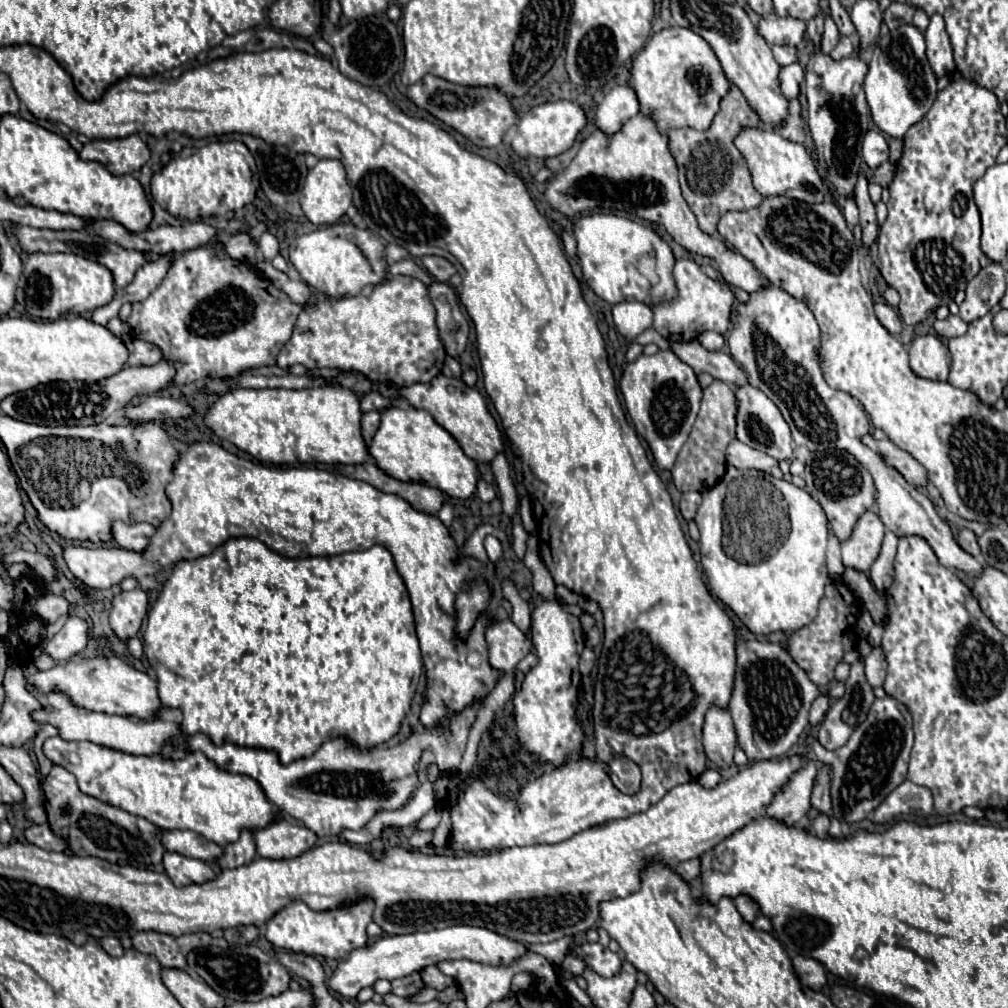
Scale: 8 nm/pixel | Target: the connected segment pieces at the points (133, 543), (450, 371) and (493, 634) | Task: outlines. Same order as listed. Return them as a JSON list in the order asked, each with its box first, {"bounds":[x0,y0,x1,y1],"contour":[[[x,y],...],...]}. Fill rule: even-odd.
[{"bounds":[113,522,155,552],"contour":[[[115,522],[113,524],[113,540],[117,542],[117,546],[127,548],[127,550],[135,550],[135,552],[145,552],[145,548],[149,546],[149,538],[155,534],[155,526],[151,524],[135,524],[135,526],[127,526],[125,522]]]},{"bounds":[442,355,462,378],"contour":[[[447,355],[442,368],[442,373],[450,378],[460,378],[462,375],[462,368],[457,360]]]},{"bounds":[485,620,533,672],"contour":[[[511,620],[489,626],[485,638],[489,642],[489,664],[499,672],[515,672],[519,660],[533,650],[533,642]]]}]

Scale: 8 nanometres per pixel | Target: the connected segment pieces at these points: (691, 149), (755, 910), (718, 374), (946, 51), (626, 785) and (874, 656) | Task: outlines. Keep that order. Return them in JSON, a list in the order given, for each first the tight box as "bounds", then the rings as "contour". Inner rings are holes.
[{"bounds":[669,84,765,236],"contour":[[[731,84],[725,100],[721,100],[721,112],[713,118],[713,124],[707,130],[693,128],[675,128],[669,132],[671,152],[679,166],[679,182],[683,196],[691,212],[699,220],[699,228],[711,236],[717,234],[719,218],[729,210],[749,210],[761,204],[763,196],[751,184],[751,172],[745,164],[745,158],[735,148],[733,140],[743,128],[765,128],[757,112],[749,106],[743,92]],[[707,142],[709,142],[709,160],[707,160]]]},{"bounds":[735,896,759,922],"contour":[[[737,896],[735,898],[735,906],[739,910],[739,914],[747,920],[747,922],[753,922],[759,914],[759,904],[753,902],[749,896]]]},{"bounds":[671,340,747,386],"contour":[[[697,340],[693,342],[675,342],[671,344],[671,350],[685,362],[689,364],[697,374],[707,372],[713,378],[719,378],[721,382],[729,382],[731,386],[743,386],[747,384],[745,372],[733,362],[733,358],[725,352],[711,352],[703,348]]]},{"bounds":[925,14,955,78],"contour":[[[941,14],[931,16],[931,22],[925,30],[925,42],[927,42],[927,56],[929,64],[933,68],[933,74],[937,78],[953,74],[955,62],[953,62],[953,48],[949,42],[949,36],[945,32],[945,22]]]},{"bounds":[609,758,641,794],"contour":[[[613,758],[609,762],[609,774],[613,784],[625,792],[625,794],[635,794],[641,784],[641,770],[635,762],[629,762],[627,758]]]},{"bounds":[865,648,887,688],"contour":[[[873,648],[873,652],[865,658],[865,674],[873,688],[883,686],[883,680],[887,674],[887,664],[885,664],[885,656],[883,656],[881,648]]]}]

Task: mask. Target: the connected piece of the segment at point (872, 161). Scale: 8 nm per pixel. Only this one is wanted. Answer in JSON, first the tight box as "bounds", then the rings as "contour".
{"bounds":[863,130,889,170],"contour":[[[869,130],[863,140],[863,160],[871,170],[875,170],[879,164],[887,162],[889,146],[887,138],[879,130]]]}

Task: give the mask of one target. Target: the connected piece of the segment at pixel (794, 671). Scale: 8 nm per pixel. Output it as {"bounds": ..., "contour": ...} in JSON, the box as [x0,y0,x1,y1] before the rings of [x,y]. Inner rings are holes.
{"bounds":[729,640,821,762],"contour":[[[757,640],[737,644],[737,674],[729,712],[737,742],[749,762],[785,756],[807,728],[809,708],[819,694],[821,690],[807,678],[805,670],[793,662],[783,646]]]}

